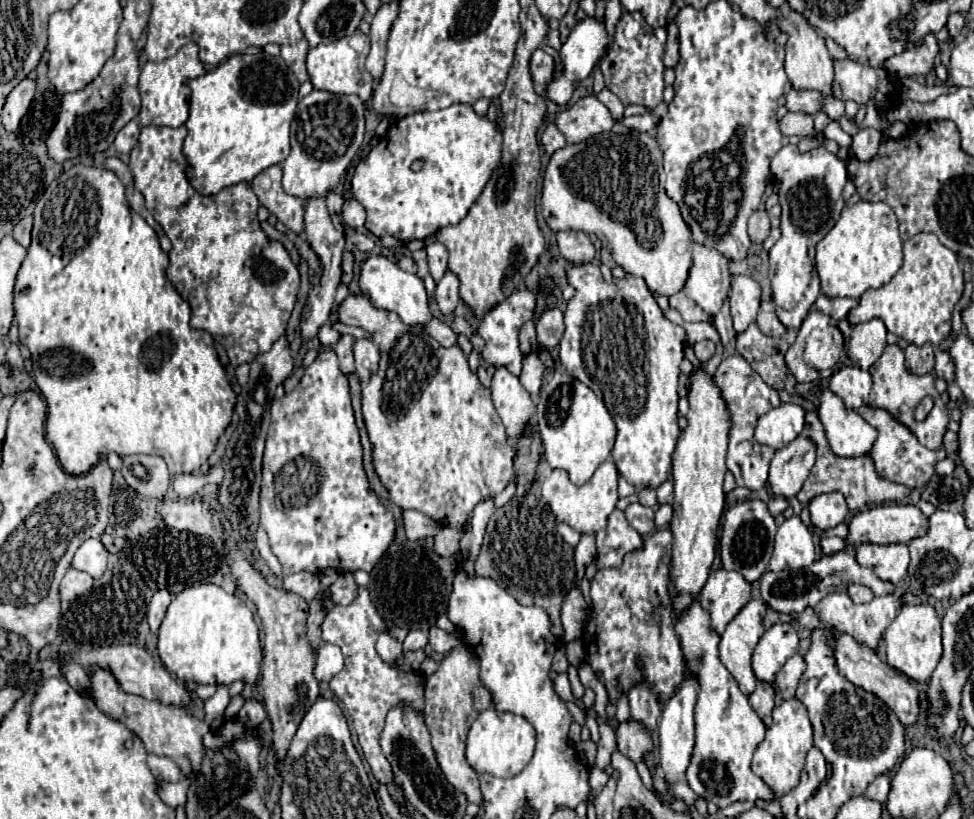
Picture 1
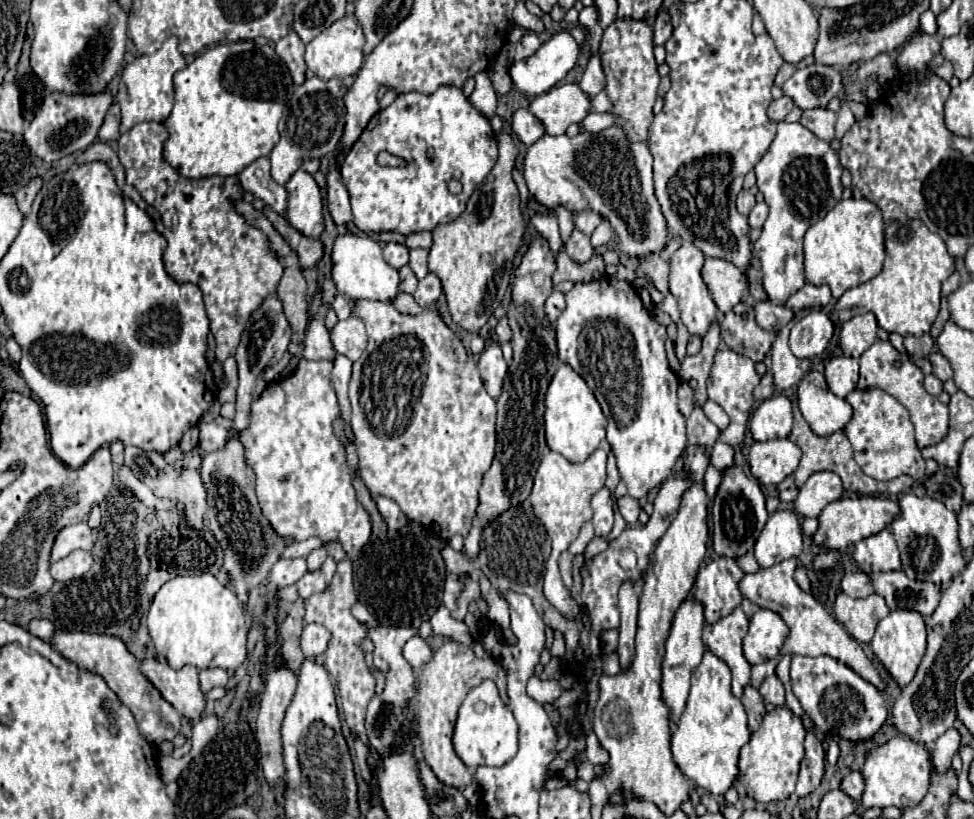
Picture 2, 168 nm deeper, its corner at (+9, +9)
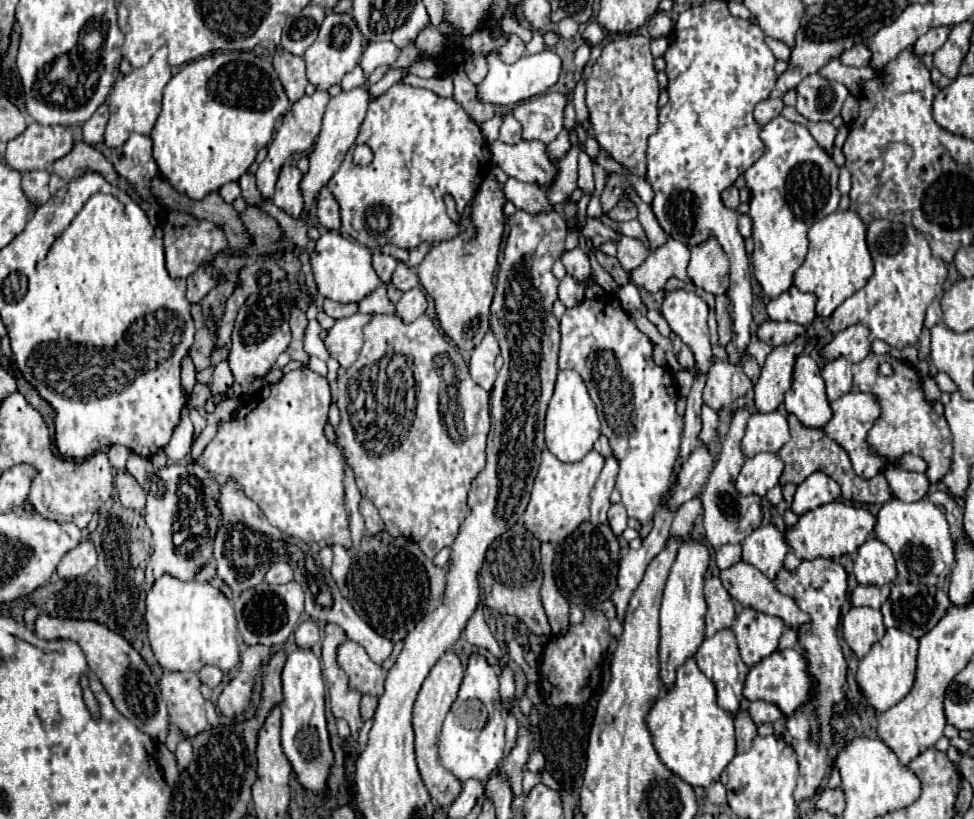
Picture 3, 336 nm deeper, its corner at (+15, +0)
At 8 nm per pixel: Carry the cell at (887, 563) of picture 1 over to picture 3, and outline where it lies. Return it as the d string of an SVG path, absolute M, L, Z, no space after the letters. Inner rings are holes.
M875 537L867 539L857 553L853 563L853 573L861 585L887 585L893 583L897 577L895 559L889 547Z

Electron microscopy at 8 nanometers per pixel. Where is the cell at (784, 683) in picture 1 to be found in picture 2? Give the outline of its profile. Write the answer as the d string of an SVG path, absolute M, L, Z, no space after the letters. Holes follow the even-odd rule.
M773 674L767 676L759 688L759 694L765 704L775 704L775 706L785 706L785 688L781 680Z

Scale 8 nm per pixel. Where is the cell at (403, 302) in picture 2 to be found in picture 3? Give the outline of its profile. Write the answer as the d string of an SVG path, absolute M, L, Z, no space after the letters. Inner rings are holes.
M381 285L377 291L373 291L371 295L367 295L361 303L359 303L359 311L365 315L377 315L377 313L385 313L385 315L393 315L395 313L395 305L389 301L387 293L385 293L385 285Z

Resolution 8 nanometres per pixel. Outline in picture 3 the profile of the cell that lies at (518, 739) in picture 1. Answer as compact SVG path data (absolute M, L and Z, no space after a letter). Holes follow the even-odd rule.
M471 655L469 665L439 737L439 757L445 769L449 769L459 781L479 779L487 781L489 773L503 759L505 749L505 721L499 713L499 681L493 667L481 655Z

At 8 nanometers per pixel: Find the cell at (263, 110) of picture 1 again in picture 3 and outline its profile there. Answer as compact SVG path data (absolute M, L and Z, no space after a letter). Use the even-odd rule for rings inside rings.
M229 51L229 53L213 53L213 55L207 55L207 57L201 57L197 61L191 61L187 63L177 75L171 77L171 81L165 85L163 89L163 109L161 109L161 115L153 127L153 133L151 133L151 139L153 139L153 157L155 157L155 163L161 171L161 175L179 191L179 193L185 193L187 197L191 199L201 199L213 191L219 191L225 183L229 181L237 181L249 167L251 163L255 161L259 149L267 147L269 141L271 141L271 135L273 135L273 127L275 127L275 121L287 111L289 107L289 99L283 91L283 85L271 65L271 61L267 57L259 57L255 55L253 51Z

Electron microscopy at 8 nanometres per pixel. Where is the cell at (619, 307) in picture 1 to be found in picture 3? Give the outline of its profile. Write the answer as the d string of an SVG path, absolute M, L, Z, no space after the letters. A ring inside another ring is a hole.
M611 297L611 299L593 299L593 301L591 301L591 299L585 299L585 301L581 301L577 307L567 309L559 323L561 323L559 369L571 369L571 371L577 371L577 373L581 375L581 379L585 381L585 387L589 389L589 395L591 395L593 403L597 405L597 413L599 413L599 419L601 419L601 433L609 439L609 445L611 445L611 449L613 449L613 457L615 457L617 463L619 463L619 473L617 473L617 479L615 479L615 489L621 493L621 503L625 505L627 515L639 519L639 521L645 525L647 521L653 519L653 513L655 513L655 509L659 507L661 497L669 491L669 487L671 487L673 467L675 467L675 461L677 461L677 457L679 457L679 443L681 443L681 433L683 433L683 417L679 417L677 411L675 411L677 389L669 389L669 387L673 385L673 379L667 379L665 369L661 369L659 365L655 365L655 361L653 361L653 343L649 341L647 335L643 335L643 333L635 327L635 323L631 321L629 313L621 309L617 297Z

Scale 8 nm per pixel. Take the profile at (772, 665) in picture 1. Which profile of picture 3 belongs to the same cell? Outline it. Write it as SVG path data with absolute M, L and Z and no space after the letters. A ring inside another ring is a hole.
M745 607L733 631L737 635L743 663L753 667L777 651L779 639L783 635L783 621L779 617Z

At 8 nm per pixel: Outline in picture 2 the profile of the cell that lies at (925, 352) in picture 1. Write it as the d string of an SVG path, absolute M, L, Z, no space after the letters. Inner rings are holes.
M929 334L923 336L905 336L905 350L911 356L911 360L927 358L933 350L933 338Z

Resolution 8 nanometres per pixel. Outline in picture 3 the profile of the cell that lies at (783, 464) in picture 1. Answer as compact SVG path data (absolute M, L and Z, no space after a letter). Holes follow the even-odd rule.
M757 453L755 457L747 457L741 473L737 477L737 491L741 495L759 495L763 497L771 487L779 483L779 477L783 473L783 461L777 453Z

